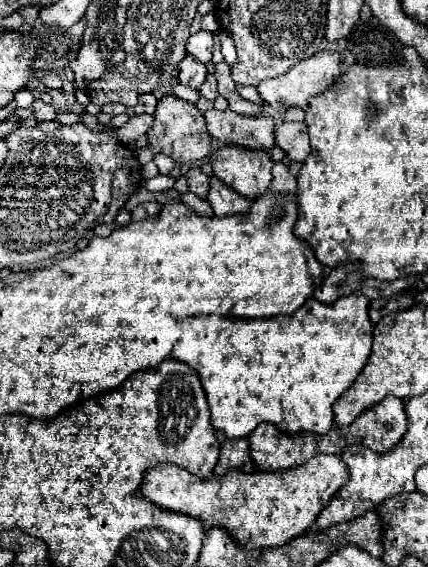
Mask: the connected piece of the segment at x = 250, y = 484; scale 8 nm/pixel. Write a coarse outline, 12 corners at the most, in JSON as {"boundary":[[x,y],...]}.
{"boundary":[[339,456],[199,480],[159,464],[141,496],[247,550],[303,534],[347,482]]}

